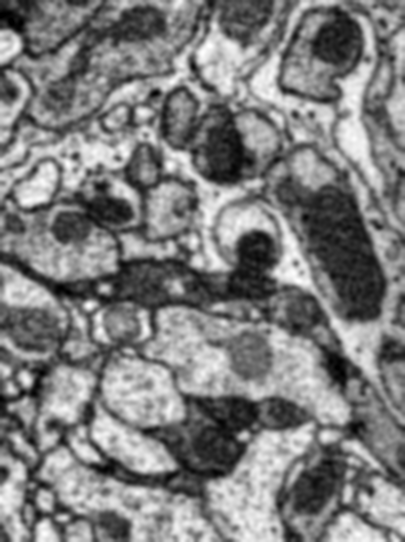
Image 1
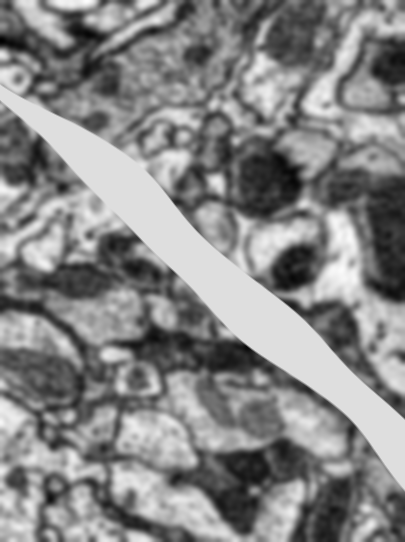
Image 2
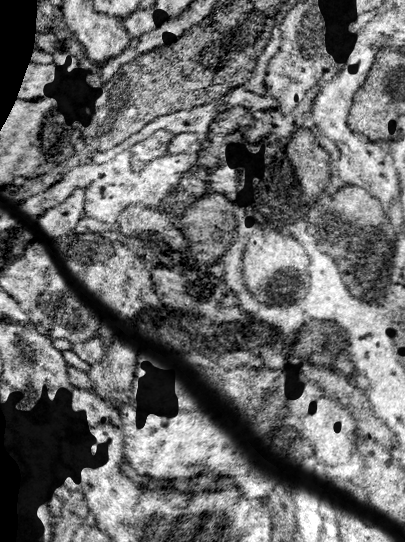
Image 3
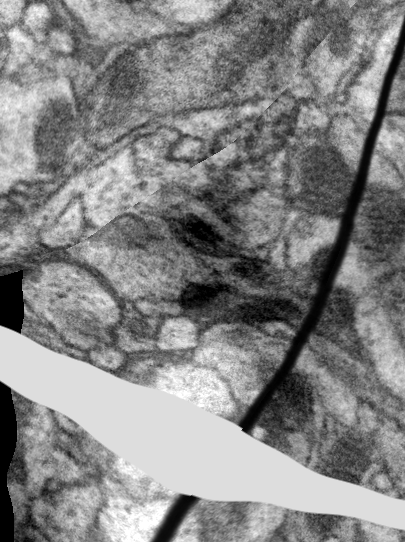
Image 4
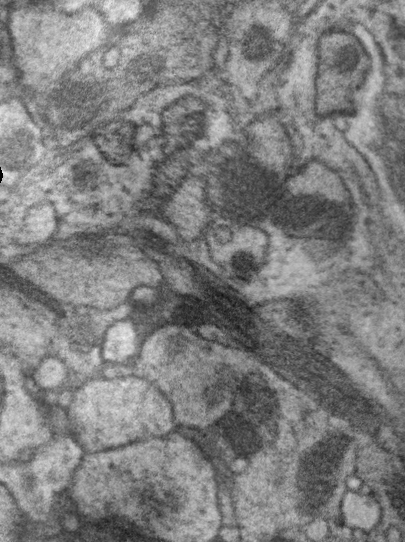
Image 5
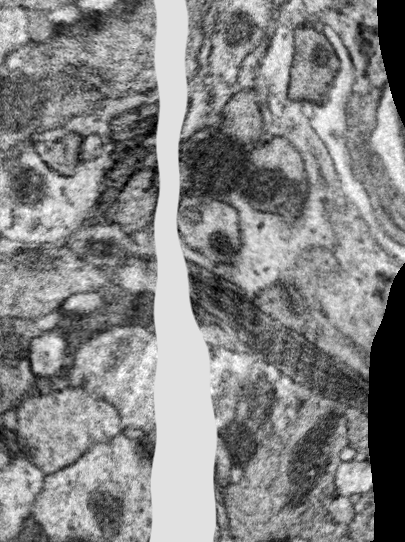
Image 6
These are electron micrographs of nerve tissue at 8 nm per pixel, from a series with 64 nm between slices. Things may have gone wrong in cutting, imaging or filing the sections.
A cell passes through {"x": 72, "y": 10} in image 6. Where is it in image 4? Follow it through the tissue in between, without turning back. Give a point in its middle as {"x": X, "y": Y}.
{"x": 192, "y": 1}

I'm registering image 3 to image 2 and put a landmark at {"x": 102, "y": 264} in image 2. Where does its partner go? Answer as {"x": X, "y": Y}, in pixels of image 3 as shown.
{"x": 108, "y": 230}

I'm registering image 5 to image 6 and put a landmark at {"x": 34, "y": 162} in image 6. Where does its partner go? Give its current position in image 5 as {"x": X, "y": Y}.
{"x": 93, "y": 153}

